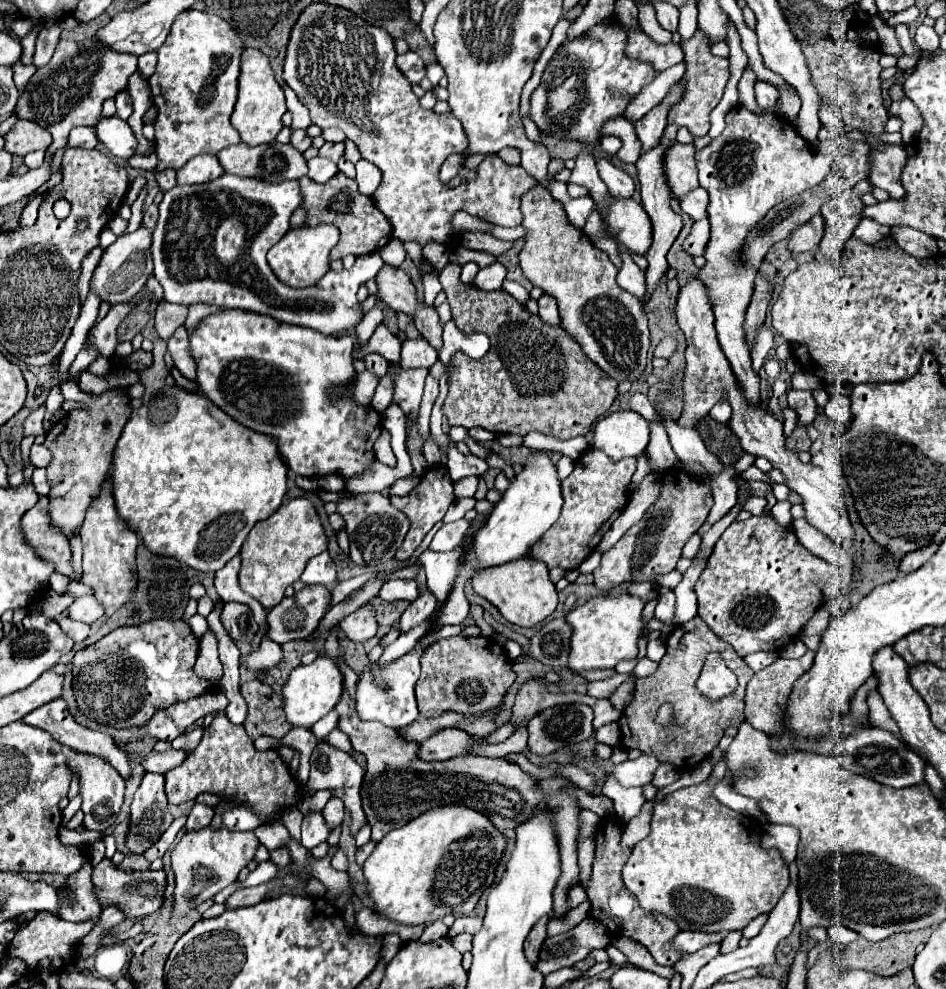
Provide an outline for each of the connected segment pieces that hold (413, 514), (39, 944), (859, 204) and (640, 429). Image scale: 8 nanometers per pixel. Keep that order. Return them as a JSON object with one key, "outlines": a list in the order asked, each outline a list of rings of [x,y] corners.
{"outlines":[[[[437,464],[437,466],[427,468],[427,472],[423,474],[421,482],[407,496],[389,496],[389,500],[391,500],[391,504],[397,510],[401,510],[411,520],[411,530],[405,536],[401,548],[395,554],[397,560],[407,560],[417,550],[417,546],[421,544],[421,540],[425,538],[425,534],[445,516],[447,508],[453,504],[453,500],[455,500],[455,496],[453,496],[453,482],[449,478],[447,468],[443,464]]],[[[37,912],[31,922],[27,922],[23,928],[17,930],[15,938],[9,944],[7,954],[11,958],[21,958],[29,968],[35,968],[39,960],[51,960],[53,956],[73,956],[77,950],[77,944],[81,938],[85,938],[93,928],[93,922],[65,922],[53,912]]],[[[861,180],[853,188],[847,188],[845,192],[829,198],[821,206],[821,216],[825,218],[825,236],[819,244],[815,258],[837,260],[841,248],[853,234],[865,210],[861,194],[867,194],[871,190],[873,186],[867,180]]],[[[617,410],[605,418],[601,418],[597,424],[595,424],[595,432],[593,432],[593,442],[591,446],[605,452],[611,460],[621,460],[621,458],[627,458],[627,456],[637,456],[645,450],[649,442],[649,426],[647,426],[647,420],[637,414],[637,412],[631,412],[631,410]]]]}

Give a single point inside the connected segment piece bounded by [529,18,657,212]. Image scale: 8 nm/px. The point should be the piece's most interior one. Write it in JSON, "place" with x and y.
{"place":[612,79]}

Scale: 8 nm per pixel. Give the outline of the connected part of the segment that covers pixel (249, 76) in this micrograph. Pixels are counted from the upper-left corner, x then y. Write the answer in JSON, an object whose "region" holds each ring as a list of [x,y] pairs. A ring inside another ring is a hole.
{"region":[[[245,48],[241,54],[241,74],[239,74],[239,98],[231,114],[231,124],[239,132],[241,140],[249,146],[269,144],[283,128],[281,116],[285,114],[285,94],[275,80],[275,74],[269,66],[269,60],[263,52],[255,48]]]}

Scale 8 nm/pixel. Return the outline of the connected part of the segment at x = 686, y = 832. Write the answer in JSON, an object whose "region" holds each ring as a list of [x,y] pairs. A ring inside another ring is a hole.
{"region":[[[709,782],[679,788],[667,794],[663,800],[653,802],[651,832],[647,838],[635,844],[627,864],[623,866],[623,882],[627,890],[635,894],[645,912],[659,912],[669,920],[675,920],[679,928],[683,926],[681,930],[741,930],[755,916],[771,912],[789,884],[787,864],[777,850],[763,850],[759,846],[759,832],[761,828],[753,818],[749,822],[749,816],[745,818],[743,814],[719,804],[711,794]]]}

